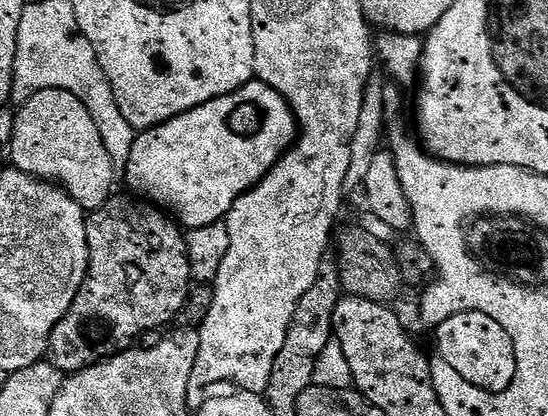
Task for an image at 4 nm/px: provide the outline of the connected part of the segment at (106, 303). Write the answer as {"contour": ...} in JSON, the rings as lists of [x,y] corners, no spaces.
{"contour":[[[114,195],[103,207],[92,210],[87,217],[89,270],[83,287],[75,295],[75,303],[59,319],[49,336],[47,361],[64,375],[72,375],[96,365],[98,361],[117,356],[134,348],[140,333],[176,322],[187,299],[193,276],[187,259],[187,243],[182,226],[158,206],[132,196]]]}

